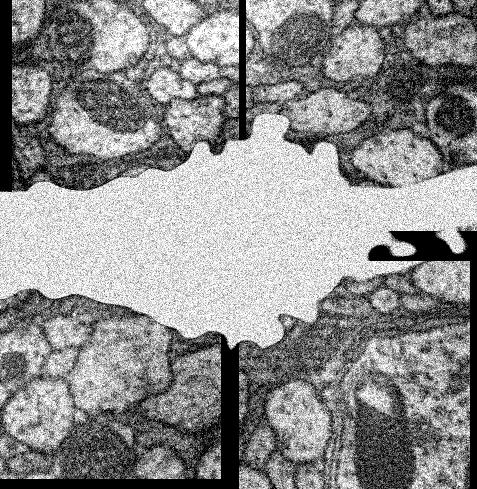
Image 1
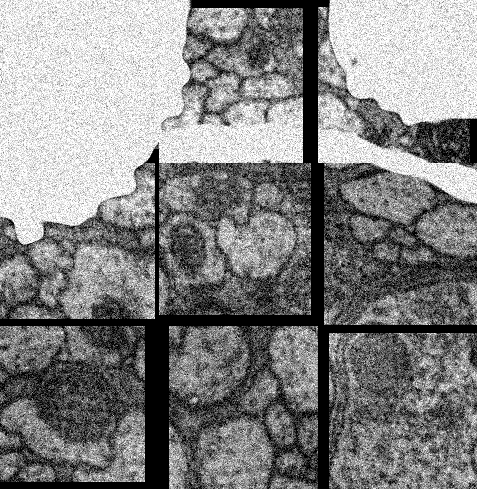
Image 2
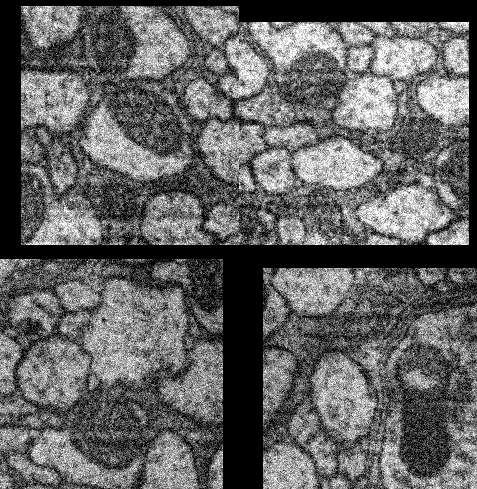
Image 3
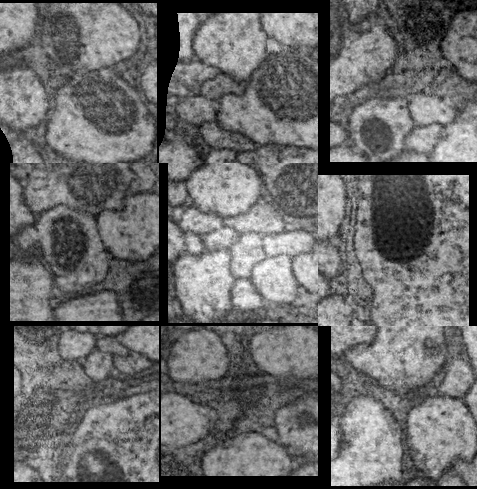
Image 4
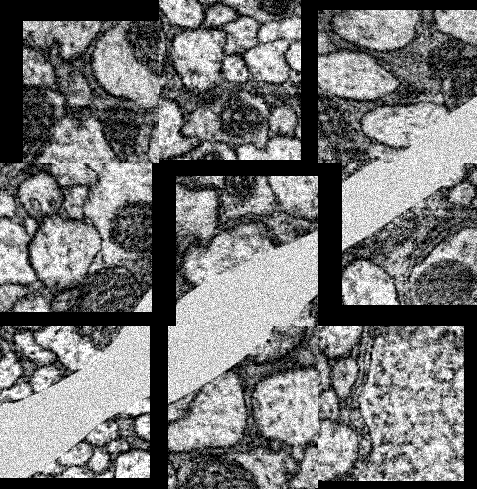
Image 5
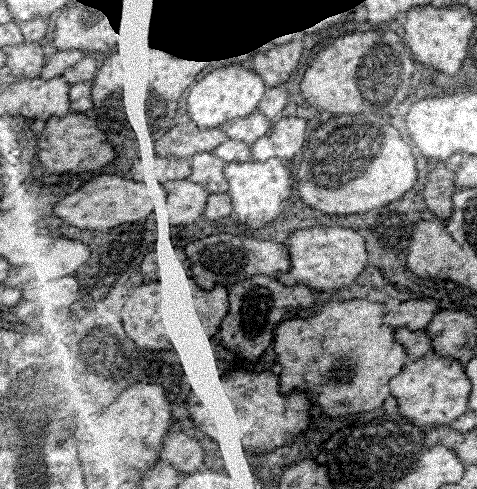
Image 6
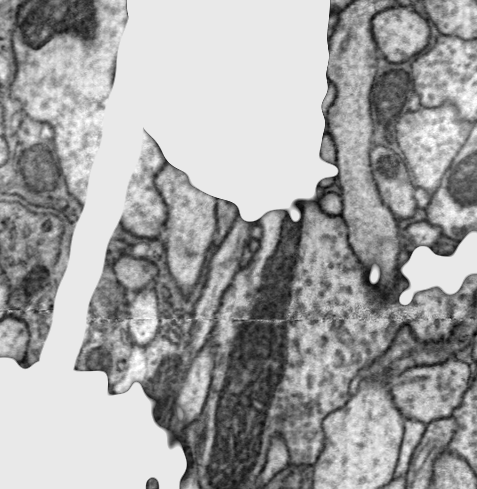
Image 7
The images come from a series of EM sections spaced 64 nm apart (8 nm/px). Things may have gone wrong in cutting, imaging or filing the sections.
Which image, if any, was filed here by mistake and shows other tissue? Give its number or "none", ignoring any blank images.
7

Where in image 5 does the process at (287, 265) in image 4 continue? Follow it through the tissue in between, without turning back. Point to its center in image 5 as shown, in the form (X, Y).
(266, 63)

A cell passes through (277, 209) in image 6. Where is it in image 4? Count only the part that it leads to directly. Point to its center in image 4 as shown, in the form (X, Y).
(203, 282)

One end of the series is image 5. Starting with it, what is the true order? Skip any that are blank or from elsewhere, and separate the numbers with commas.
5, 2, 6, 3, 1, 4

